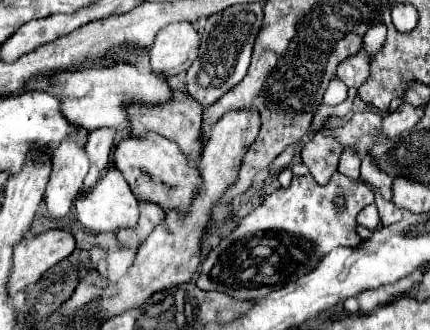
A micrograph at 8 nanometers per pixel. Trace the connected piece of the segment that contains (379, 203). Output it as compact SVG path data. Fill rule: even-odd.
M374 191L376 195L376 207L378 207L378 211L380 211L380 219L382 219L382 225L390 225L390 223L396 223L396 221L400 221L402 219L402 213L400 213L400 209L396 207L394 209L394 205L392 205L392 201L386 201L386 199L382 199L380 195L378 195L378 191Z

